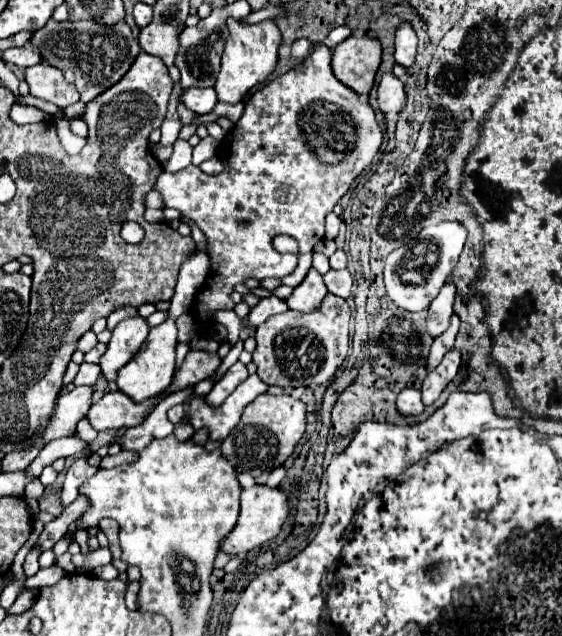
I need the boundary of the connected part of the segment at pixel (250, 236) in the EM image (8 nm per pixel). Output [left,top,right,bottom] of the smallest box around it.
[156,44,382,330]

